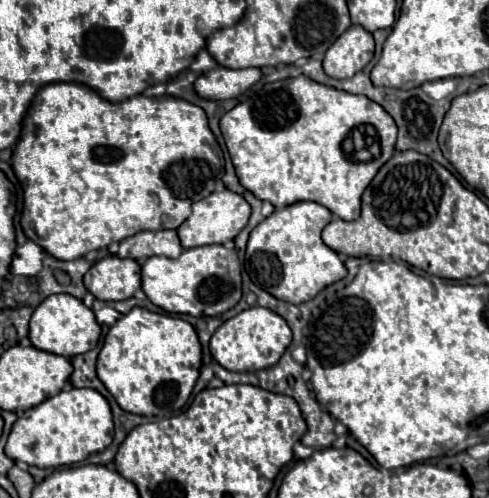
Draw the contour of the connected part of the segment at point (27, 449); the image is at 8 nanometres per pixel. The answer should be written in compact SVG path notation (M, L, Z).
M72 388L46 398L42 404L24 410L6 442L6 456L38 468L60 468L102 452L114 436L112 410L108 400L92 388Z

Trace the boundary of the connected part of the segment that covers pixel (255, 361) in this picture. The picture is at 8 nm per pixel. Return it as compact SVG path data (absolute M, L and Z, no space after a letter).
M254 306L226 320L214 332L210 340L210 352L214 360L220 362L224 368L234 372L248 372L248 370L262 370L274 366L282 358L290 342L292 342L292 330L286 324L286 320L270 308Z

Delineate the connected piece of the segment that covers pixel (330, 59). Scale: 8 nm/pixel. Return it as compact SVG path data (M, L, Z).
M350 26L326 52L324 72L332 78L350 78L374 56L374 38L362 26Z

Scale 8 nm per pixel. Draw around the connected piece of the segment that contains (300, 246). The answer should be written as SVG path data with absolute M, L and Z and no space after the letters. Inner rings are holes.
M296 202L270 214L252 230L248 240L244 268L250 280L278 300L302 304L312 300L326 286L346 278L348 270L344 262L320 238L330 220L332 212L318 202Z

